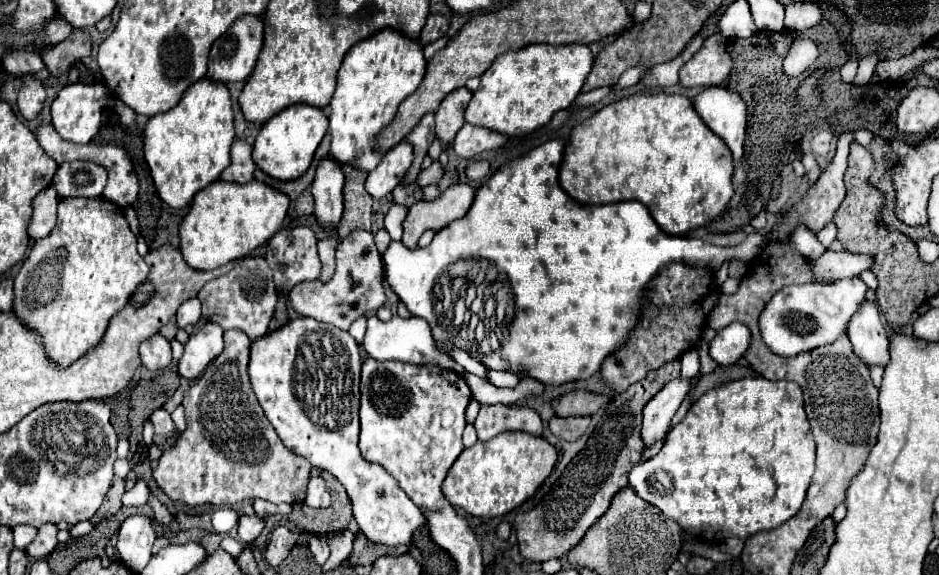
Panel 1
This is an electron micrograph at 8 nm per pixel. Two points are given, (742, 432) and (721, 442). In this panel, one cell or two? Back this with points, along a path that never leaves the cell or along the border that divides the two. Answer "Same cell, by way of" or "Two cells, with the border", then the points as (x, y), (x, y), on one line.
Same cell, by way of (736, 445)

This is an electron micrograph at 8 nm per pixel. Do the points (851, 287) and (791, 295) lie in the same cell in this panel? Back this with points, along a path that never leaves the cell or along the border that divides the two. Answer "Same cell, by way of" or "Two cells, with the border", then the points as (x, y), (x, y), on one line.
Same cell, by way of (821, 291)

